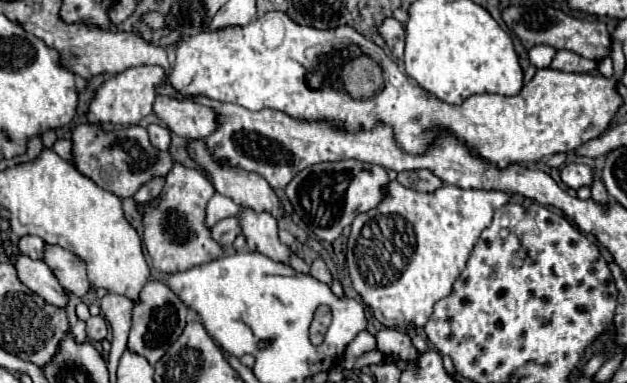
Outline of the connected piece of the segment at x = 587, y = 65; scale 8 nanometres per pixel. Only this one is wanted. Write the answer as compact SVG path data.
M558 51L550 67L560 71L572 71L572 73L592 73L598 69L598 63L592 59L584 59L572 51Z

